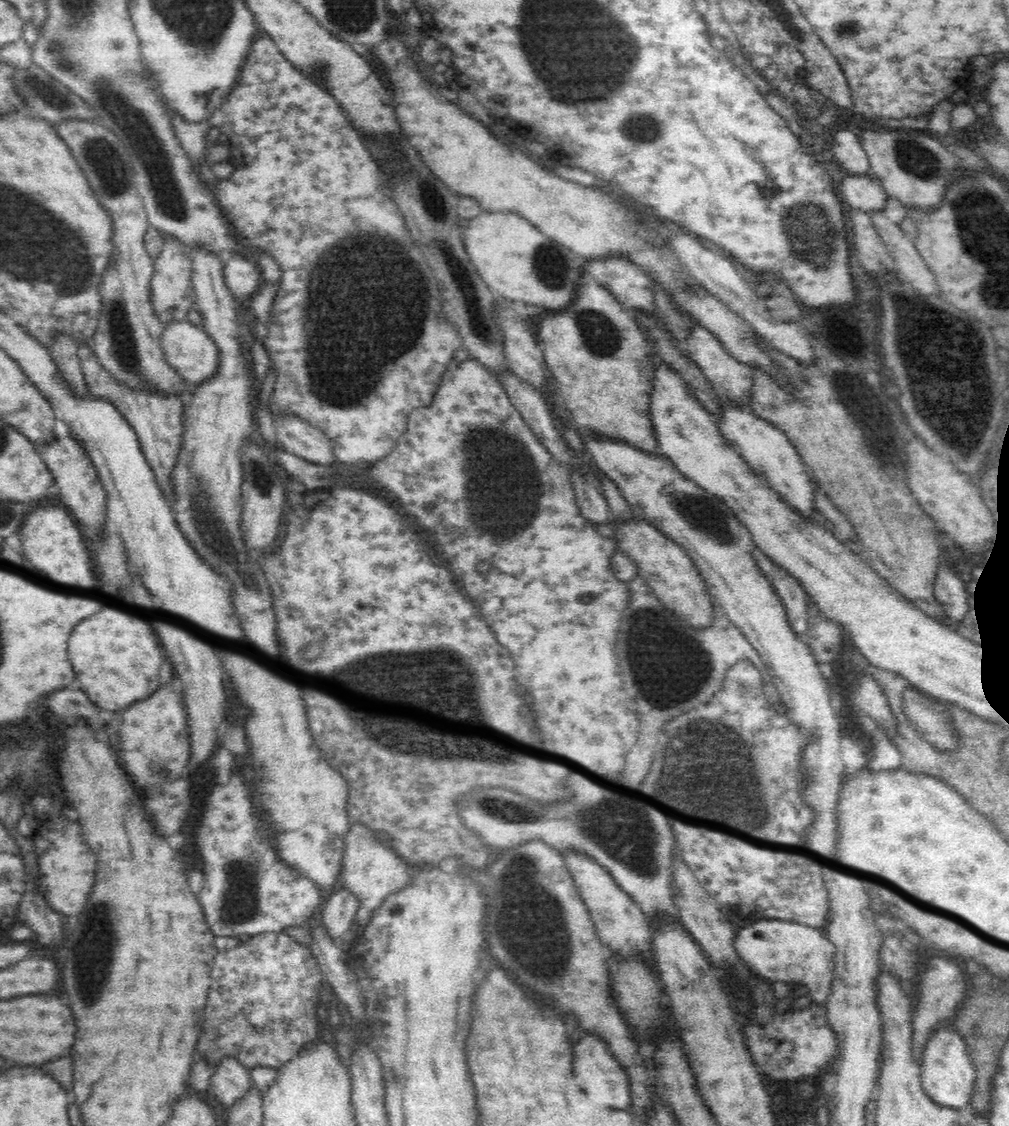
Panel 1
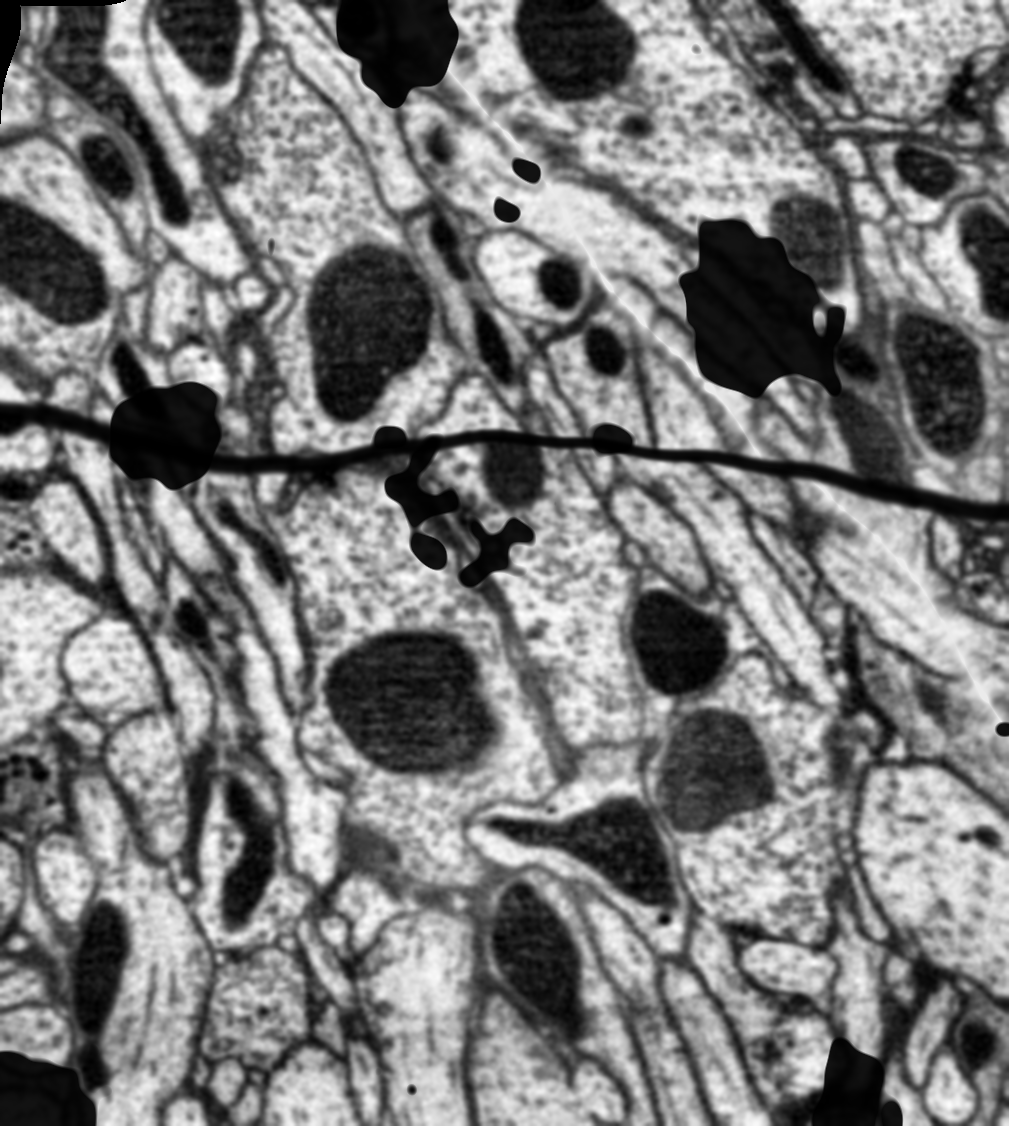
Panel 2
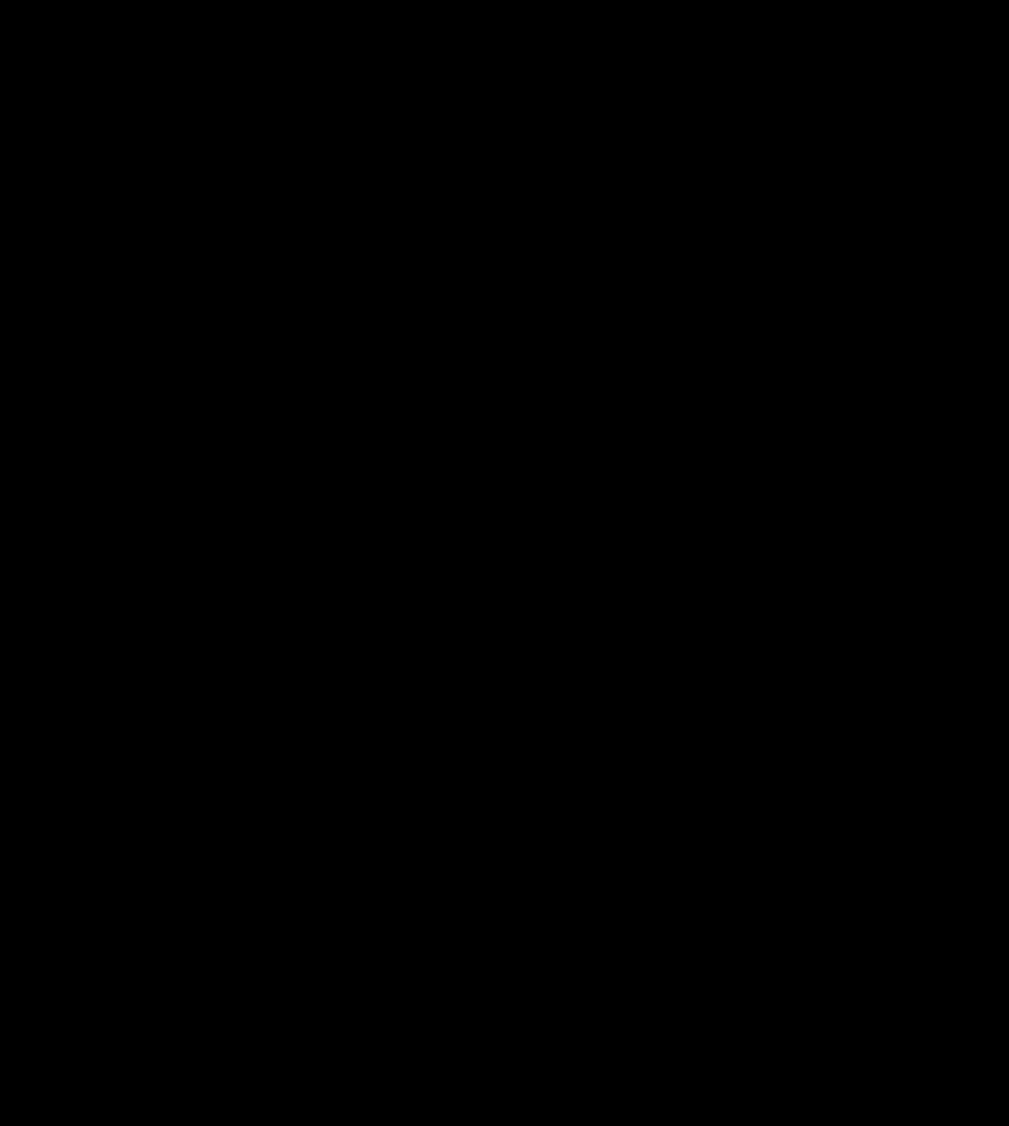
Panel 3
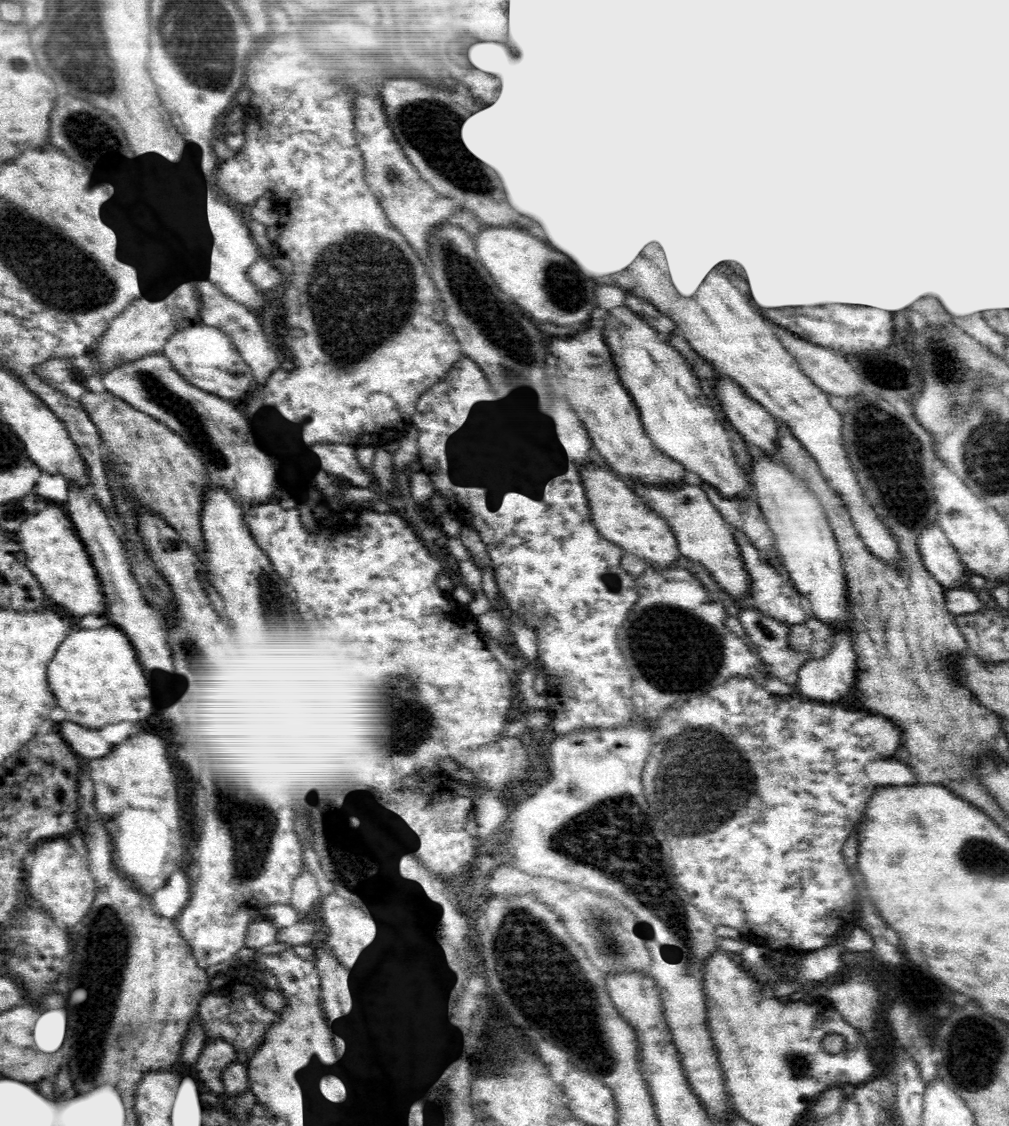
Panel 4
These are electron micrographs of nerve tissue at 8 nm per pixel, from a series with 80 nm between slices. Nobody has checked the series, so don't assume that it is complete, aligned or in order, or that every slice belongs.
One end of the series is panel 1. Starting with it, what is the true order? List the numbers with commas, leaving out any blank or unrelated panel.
1, 2, 4

